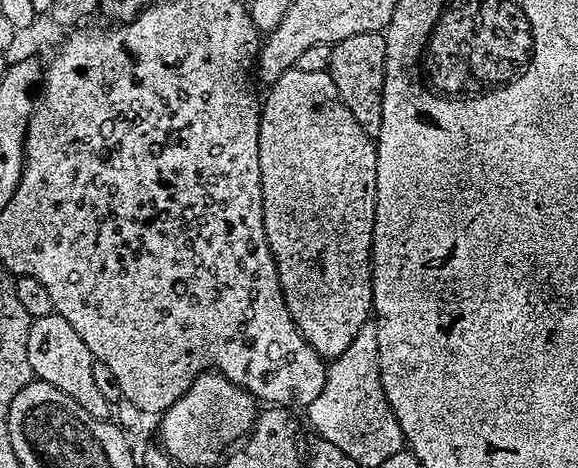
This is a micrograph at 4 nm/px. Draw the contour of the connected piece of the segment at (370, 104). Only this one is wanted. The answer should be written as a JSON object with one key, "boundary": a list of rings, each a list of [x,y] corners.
{"boundary":[[[384,33],[354,34],[354,38],[342,38],[342,42],[333,44],[327,72],[334,78],[334,86],[338,86],[338,94],[342,102],[346,102],[346,110],[354,114],[358,126],[362,126],[368,136],[376,137],[382,126],[382,88],[386,74]]]}

